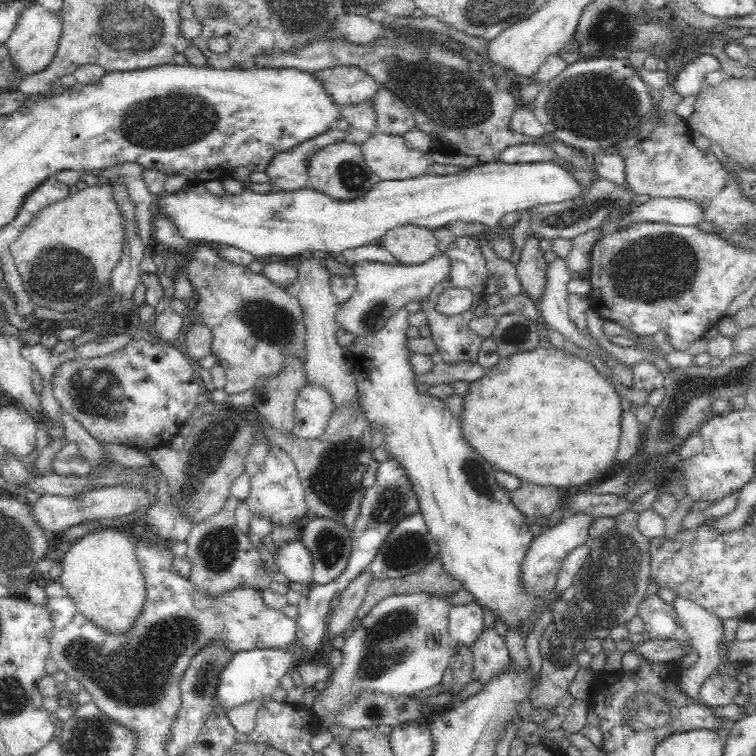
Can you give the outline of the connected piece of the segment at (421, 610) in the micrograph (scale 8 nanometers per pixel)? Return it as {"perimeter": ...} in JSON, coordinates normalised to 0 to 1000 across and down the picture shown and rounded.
{"perimeter":[[[548,783],[548,786],[521,786],[505,791],[456,840],[458,849],[451,858],[454,874],[439,888],[433,909],[423,913],[422,919],[415,923],[410,940],[426,952],[431,946],[459,935],[480,913],[542,921],[581,905],[599,866],[597,860],[599,848],[593,833],[593,813],[598,804],[593,795],[597,788],[598,786],[590,786],[590,788],[571,790],[565,783]]]}

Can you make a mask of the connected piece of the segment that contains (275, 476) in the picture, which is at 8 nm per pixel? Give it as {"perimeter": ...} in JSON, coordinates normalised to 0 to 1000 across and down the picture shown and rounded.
{"perimeter":[[[357,589],[343,623],[331,632],[331,649],[323,660],[333,681],[341,681],[361,693],[384,696],[396,701],[405,693],[407,679],[402,644],[385,603],[365,589]]]}

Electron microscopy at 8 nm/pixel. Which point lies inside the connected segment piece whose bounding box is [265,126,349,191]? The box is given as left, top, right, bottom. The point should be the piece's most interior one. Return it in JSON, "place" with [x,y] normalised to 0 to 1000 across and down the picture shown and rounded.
{"place":[381,226]}

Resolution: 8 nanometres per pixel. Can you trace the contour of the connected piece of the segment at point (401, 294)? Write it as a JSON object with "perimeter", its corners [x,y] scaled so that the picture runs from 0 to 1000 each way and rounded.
{"perimeter":[[[575,336],[563,347],[552,351],[513,349],[512,347],[479,345],[467,352],[472,377],[468,389],[454,401],[444,413],[446,434],[463,439],[468,444],[497,442],[511,431],[511,423],[542,399],[556,398],[583,374],[595,357],[595,343],[585,336]]]}

